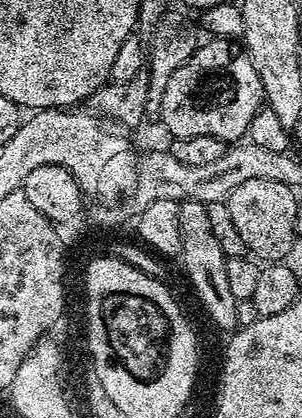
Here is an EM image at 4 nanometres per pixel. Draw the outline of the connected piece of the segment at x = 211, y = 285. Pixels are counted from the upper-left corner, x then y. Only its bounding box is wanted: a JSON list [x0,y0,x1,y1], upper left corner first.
[179,200,238,334]

